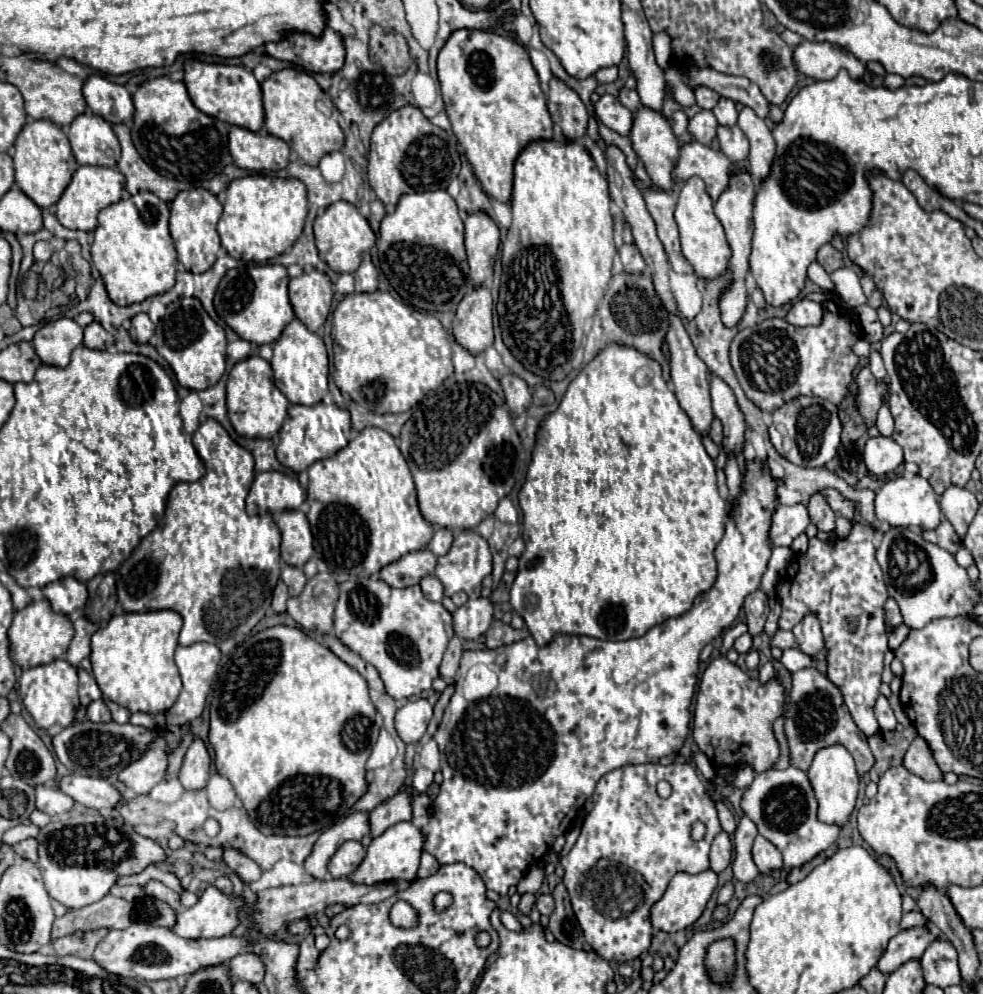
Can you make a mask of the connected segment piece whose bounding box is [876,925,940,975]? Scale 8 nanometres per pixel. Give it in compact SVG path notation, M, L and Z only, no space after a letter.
M926 925L912 927L912 929L902 929L896 937L890 939L890 945L882 959L878 961L878 969L888 975L896 971L902 963L906 961L918 961L924 953L924 949L934 941L940 939L940 933L934 929L928 929Z

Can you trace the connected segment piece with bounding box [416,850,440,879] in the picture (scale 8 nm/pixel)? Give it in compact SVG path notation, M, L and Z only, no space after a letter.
M424 850L421 854L416 879L424 879L430 875L433 875L436 871L438 871L438 867L440 867L440 865L438 865L438 861L436 861L430 853Z

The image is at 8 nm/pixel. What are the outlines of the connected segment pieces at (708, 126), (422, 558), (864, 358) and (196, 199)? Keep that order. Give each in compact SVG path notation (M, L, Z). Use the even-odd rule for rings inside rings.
M700 111L690 119L688 129L696 141L700 141L702 145L710 145L710 141L716 137L718 121L712 111Z
M420 549L414 553L406 553L398 561L386 565L380 571L380 579L392 587L410 587L416 585L422 577L432 575L436 567L436 555L430 549Z
M865 337L859 338L857 343L853 346L852 350L855 354L858 354L859 365L863 364L864 366L869 364L870 345L868 341L865 339Z
M194 187L188 191L180 191L170 208L170 235L174 239L178 261L192 273L204 273L208 271L216 255L220 251L220 237L216 233L216 223L222 215L222 205L216 195L206 191L204 187Z

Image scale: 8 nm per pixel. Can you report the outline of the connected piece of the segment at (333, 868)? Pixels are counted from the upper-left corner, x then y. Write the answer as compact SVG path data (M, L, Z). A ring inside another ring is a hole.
M346 841L338 847L334 857L328 863L328 871L332 877L348 877L364 859L366 849L360 841Z

